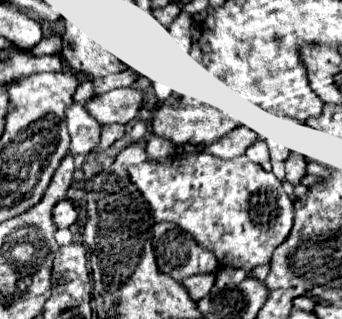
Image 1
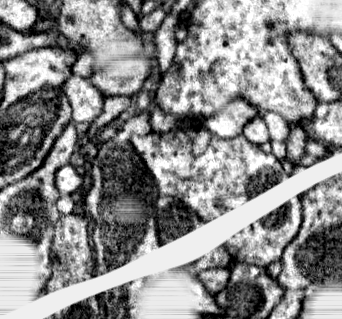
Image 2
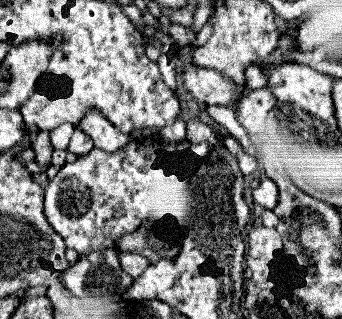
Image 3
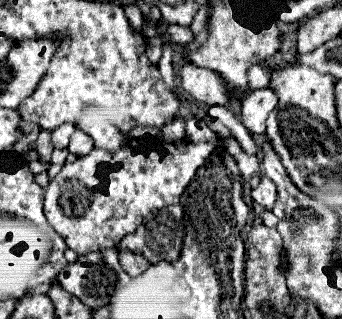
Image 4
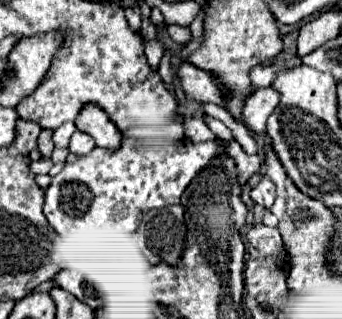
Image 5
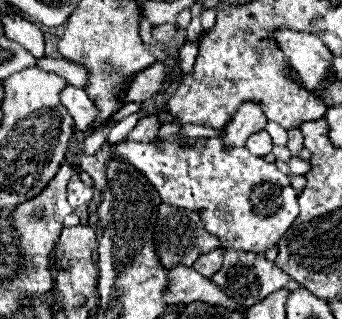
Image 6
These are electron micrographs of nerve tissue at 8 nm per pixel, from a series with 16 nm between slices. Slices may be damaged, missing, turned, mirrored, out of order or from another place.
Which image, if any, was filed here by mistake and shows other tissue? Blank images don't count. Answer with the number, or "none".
none

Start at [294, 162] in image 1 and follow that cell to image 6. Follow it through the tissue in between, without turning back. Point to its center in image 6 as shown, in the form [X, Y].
[295, 142]

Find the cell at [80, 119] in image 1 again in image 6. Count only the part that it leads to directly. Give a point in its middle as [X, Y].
[84, 112]

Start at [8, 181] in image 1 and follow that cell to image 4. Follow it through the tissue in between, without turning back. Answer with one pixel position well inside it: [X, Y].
[315, 153]

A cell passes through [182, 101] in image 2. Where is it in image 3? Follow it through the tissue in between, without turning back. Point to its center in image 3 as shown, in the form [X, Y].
[98, 62]

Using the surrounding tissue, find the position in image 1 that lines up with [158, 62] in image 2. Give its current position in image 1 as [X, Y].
[156, 94]

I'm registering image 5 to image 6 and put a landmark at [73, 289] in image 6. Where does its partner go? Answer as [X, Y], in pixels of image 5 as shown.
[268, 289]

